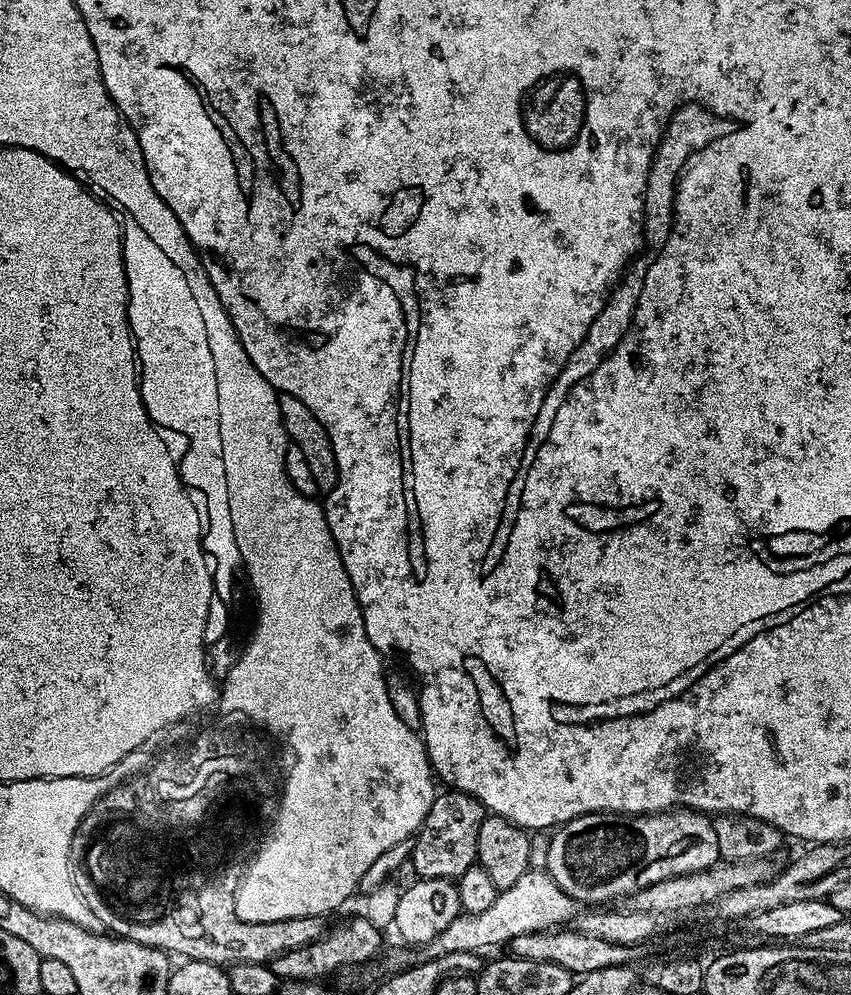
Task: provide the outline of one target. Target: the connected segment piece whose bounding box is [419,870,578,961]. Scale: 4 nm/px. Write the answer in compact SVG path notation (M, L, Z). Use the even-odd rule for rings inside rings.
M529 870L514 882L514 886L497 891L492 905L482 910L482 914L470 914L464 912L456 916L438 938L423 945L419 949L421 961L436 960L439 956L455 954L458 951L483 953L483 948L491 944L507 945L518 934L530 934L531 932L547 932L557 926L568 926L575 921L578 915L578 905L558 882L554 882L547 870Z

